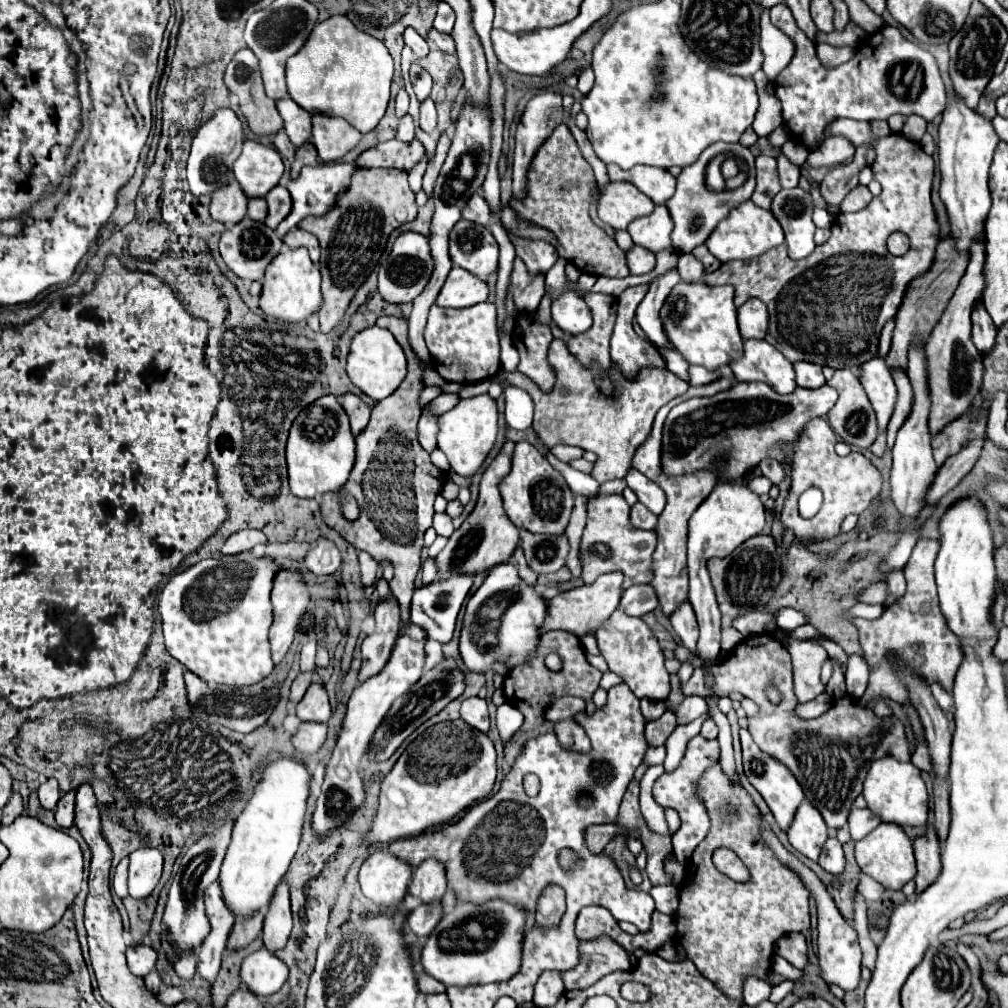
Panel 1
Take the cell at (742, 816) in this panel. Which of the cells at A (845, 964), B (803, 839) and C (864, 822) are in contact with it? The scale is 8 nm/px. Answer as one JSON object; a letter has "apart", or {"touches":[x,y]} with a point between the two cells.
{"A":{"touches":[780,861]},"B":"apart","C":"apart"}

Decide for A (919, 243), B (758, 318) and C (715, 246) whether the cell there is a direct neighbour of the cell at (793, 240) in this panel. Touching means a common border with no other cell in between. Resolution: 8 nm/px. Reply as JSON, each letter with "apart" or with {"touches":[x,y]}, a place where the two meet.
{"A":{"touches":[797,259]},"B":"apart","C":{"touches":[779,224]}}

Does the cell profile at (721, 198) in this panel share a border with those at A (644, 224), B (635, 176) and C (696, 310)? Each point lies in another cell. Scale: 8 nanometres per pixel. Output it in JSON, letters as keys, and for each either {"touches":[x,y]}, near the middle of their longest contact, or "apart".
{"A":{"touches":[673,224]},"B":{"touches":[674,191]},"C":"apart"}

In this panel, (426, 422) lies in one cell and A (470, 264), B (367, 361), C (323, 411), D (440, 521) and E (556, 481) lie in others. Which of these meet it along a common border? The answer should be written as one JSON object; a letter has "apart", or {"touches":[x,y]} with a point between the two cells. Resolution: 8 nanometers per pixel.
{"A":"apart","B":"apart","C":"apart","D":"apart","E":"apart"}

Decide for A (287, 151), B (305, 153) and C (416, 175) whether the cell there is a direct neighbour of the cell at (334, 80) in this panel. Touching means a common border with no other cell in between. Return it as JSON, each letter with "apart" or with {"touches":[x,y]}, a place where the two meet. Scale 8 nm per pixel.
{"A":"apart","B":"apart","C":"apart"}

